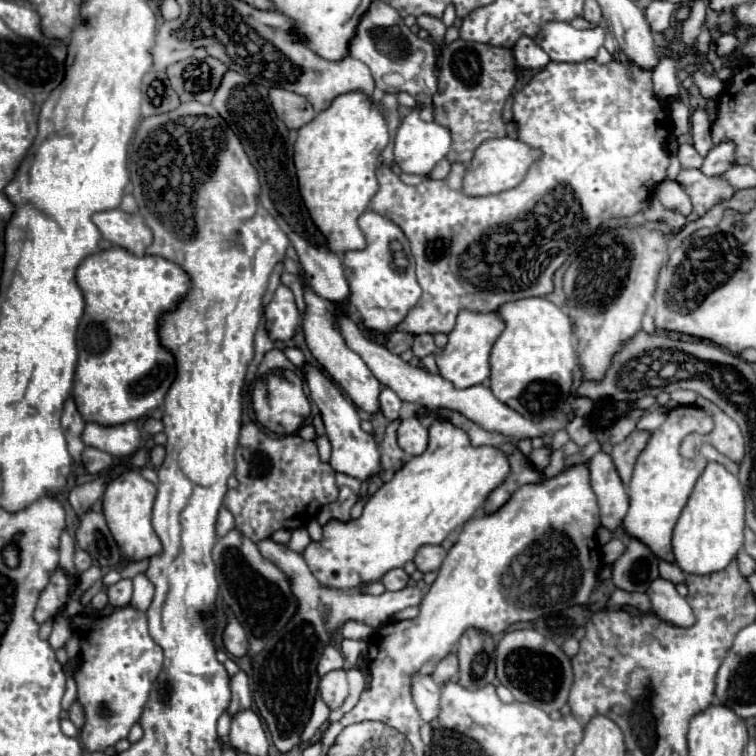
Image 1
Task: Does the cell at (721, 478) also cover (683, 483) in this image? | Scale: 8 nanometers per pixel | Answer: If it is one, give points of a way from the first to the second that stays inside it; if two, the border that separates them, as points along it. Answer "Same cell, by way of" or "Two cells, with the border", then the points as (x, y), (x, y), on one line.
Two cells, with the border (674, 562), (675, 556), (672, 550), (673, 531), (693, 492), (695, 483), (703, 474), (707, 463), (720, 463), (731, 473), (738, 474)

